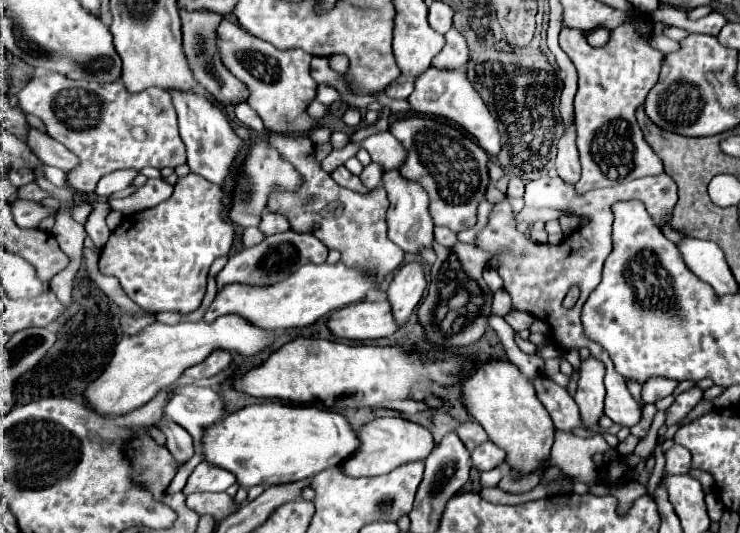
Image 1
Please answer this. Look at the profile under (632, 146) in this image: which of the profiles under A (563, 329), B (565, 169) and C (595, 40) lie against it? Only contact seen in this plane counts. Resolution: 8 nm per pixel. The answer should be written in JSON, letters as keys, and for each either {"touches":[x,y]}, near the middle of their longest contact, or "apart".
{"A":{"touches":[616,185]},"B":{"touches":[577,152]},"C":{"touches":[595,46]}}

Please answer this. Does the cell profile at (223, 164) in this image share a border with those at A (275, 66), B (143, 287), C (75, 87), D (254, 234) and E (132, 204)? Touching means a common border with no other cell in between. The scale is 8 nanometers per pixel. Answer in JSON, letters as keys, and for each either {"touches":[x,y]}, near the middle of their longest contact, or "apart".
{"A":"apart","B":{"touches":[207,179]},"C":{"touches":[177,125]},"D":"apart","E":"apart"}

